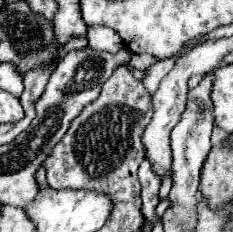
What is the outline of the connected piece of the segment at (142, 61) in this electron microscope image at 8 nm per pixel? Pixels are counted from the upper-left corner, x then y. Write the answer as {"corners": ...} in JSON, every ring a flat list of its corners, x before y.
{"corners":[[134,53,132,55,132,59,130,59,130,65,134,67,134,69,140,69,140,71,144,71,144,69,148,69,152,63,156,63,156,57,152,57,152,55,148,55,148,53]]}

